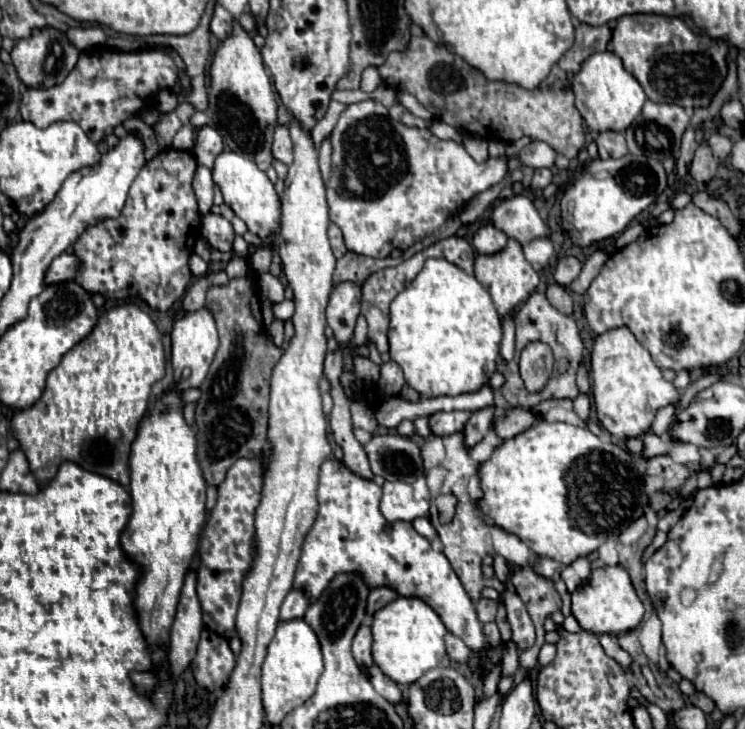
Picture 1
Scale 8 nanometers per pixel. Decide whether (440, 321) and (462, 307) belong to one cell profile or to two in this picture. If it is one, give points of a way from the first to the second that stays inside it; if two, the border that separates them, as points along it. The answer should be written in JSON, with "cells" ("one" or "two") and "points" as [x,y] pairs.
{"cells":"one","points":[[458,321]]}

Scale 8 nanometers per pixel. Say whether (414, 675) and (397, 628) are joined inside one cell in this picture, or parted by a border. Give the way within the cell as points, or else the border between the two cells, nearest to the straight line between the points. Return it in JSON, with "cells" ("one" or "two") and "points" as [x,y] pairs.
{"cells":"one","points":[[409,656]]}

